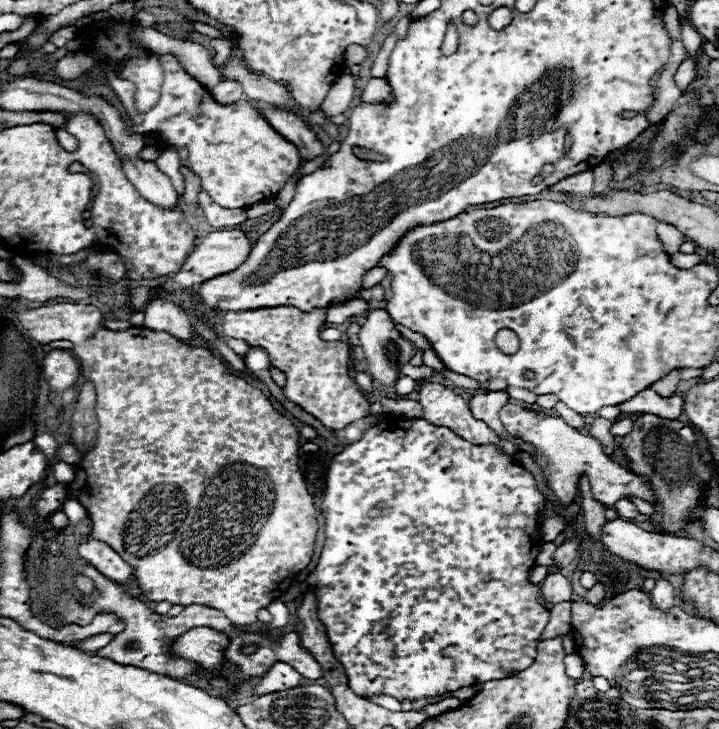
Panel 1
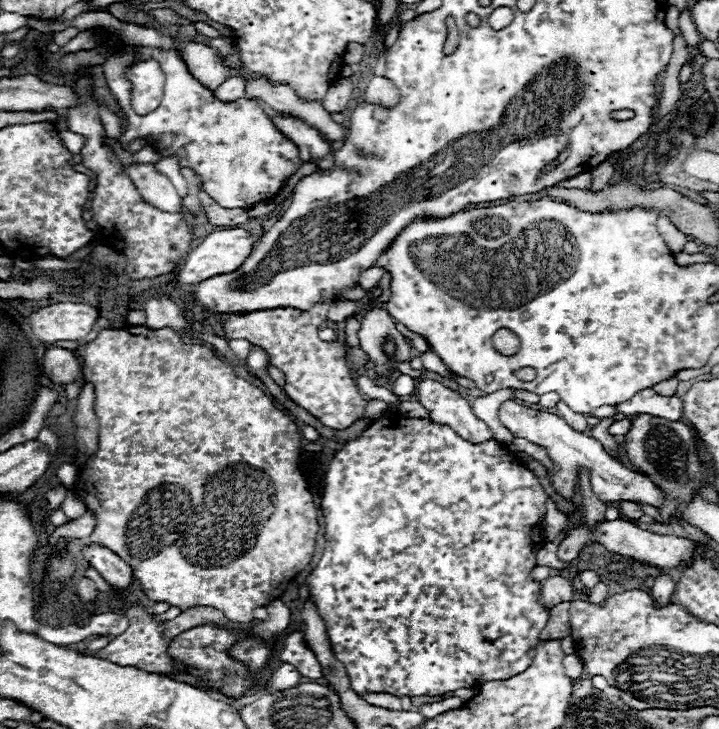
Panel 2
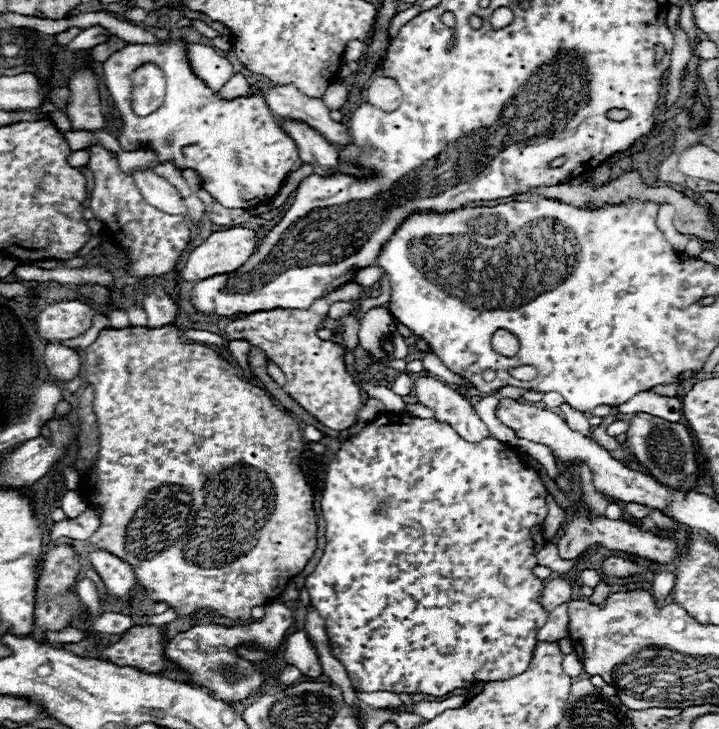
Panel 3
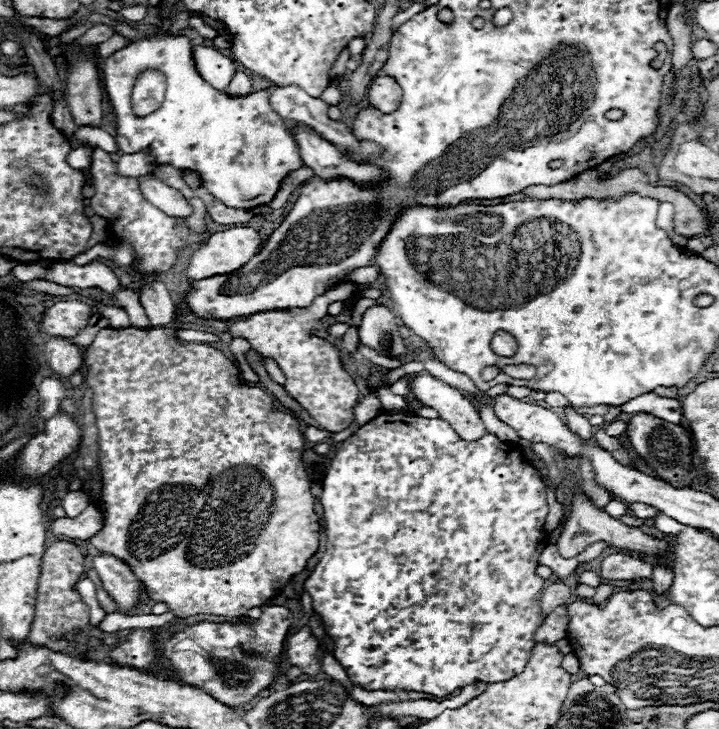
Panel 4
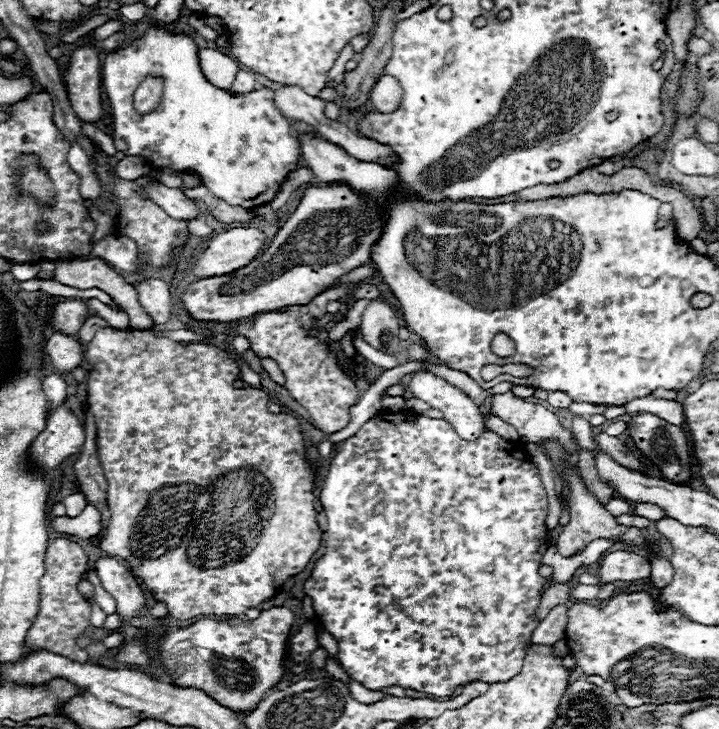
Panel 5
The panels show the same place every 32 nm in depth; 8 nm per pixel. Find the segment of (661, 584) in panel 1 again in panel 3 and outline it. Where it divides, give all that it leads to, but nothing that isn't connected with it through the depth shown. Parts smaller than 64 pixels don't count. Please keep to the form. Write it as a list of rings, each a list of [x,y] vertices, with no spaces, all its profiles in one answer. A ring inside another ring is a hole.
[[[656,572],[654,580],[652,580],[652,596],[666,600],[666,596],[672,592],[674,588],[674,574],[672,572]]]

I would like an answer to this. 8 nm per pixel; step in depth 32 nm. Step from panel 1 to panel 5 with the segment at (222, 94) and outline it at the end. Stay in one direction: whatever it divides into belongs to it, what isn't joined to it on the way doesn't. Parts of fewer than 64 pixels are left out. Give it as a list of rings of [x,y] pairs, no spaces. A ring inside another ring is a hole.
[[[240,70],[234,84],[230,86],[230,92],[252,92],[256,88],[256,74],[248,70]]]

